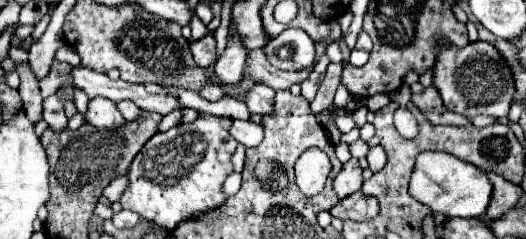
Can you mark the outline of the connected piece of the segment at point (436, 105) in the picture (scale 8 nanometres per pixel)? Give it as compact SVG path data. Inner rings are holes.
M427 87L423 93L413 95L411 99L419 111L423 113L423 117L427 121L431 121L433 125L457 125L457 127L471 127L471 121L467 117L461 117L457 113L449 113L449 109L445 109L439 93L435 87Z

